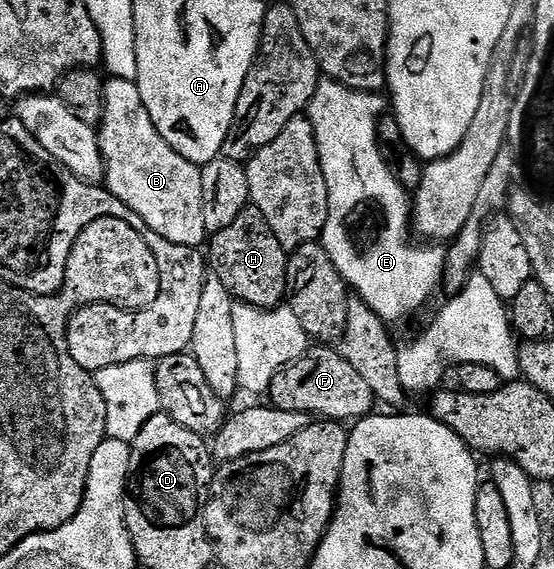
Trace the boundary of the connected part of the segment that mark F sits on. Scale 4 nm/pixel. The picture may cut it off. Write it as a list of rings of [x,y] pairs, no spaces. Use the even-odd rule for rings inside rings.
[[[324,343],[309,347],[301,357],[291,361],[285,369],[280,369],[266,390],[266,397],[273,409],[309,413],[313,419],[339,421],[341,423],[352,423],[357,419],[369,416],[373,412],[372,405],[377,404],[377,399],[371,393],[365,380],[354,371],[353,367],[346,363],[346,359],[337,353],[335,348]]]

